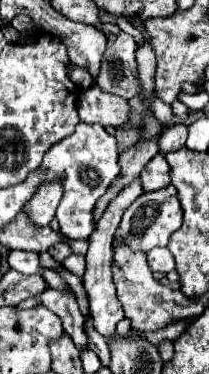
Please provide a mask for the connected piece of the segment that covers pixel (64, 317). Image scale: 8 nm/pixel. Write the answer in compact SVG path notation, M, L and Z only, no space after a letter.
M49 288L39 296L39 299L62 320L64 331L72 338L76 348L79 351L86 349L88 338L84 332L84 316L78 308L78 302L74 302L76 300L74 290L68 288L68 292L64 292Z

